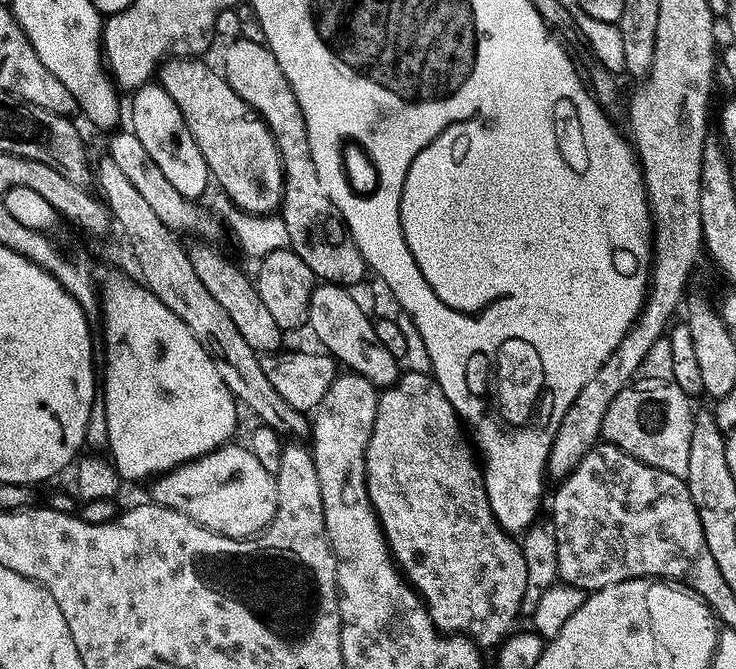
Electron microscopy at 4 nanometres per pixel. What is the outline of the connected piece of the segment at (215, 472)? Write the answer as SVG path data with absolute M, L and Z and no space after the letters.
M236 447L219 448L200 460L192 460L159 477L151 485L151 503L174 510L226 538L250 540L267 532L280 505L276 477L258 462L251 447Z

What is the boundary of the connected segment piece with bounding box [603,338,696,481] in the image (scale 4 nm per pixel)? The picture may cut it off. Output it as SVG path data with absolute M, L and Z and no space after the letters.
M670 339L658 341L654 350L646 354L642 374L626 390L622 390L618 398L614 398L610 414L606 414L603 439L630 454L630 458L687 481L690 474L691 435L694 434L696 420L692 416L693 401L672 378L673 366Z

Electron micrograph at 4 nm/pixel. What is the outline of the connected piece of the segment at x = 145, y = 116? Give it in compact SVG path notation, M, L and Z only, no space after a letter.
M148 82L140 87L144 88L138 89L132 100L131 131L136 133L138 142L146 146L150 158L158 162L162 174L166 174L166 179L172 183L174 190L178 190L178 194L182 194L182 198L203 201L203 196L208 192L208 184L210 185L210 171L186 119L174 99L170 98L170 94L159 83Z

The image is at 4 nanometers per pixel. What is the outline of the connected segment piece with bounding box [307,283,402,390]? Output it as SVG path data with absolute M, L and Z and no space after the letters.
M321 283L310 302L307 327L312 328L316 340L327 355L335 358L337 365L344 364L349 373L368 379L379 390L387 390L400 383L402 364L378 342L373 317L362 313L361 308L350 298L347 288L338 284Z

